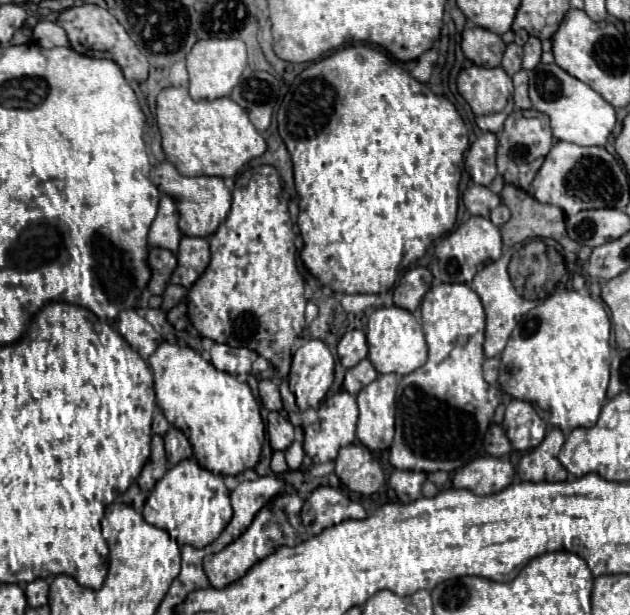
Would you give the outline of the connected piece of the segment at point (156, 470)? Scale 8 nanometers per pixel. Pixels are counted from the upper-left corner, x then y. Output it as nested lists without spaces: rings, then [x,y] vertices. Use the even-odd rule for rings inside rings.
[[[153,435],[151,441],[151,457],[147,461],[147,465],[143,467],[141,475],[137,477],[137,483],[143,491],[151,491],[153,485],[165,475],[167,471],[167,457],[165,457],[165,447],[163,447],[163,437],[161,435]]]

